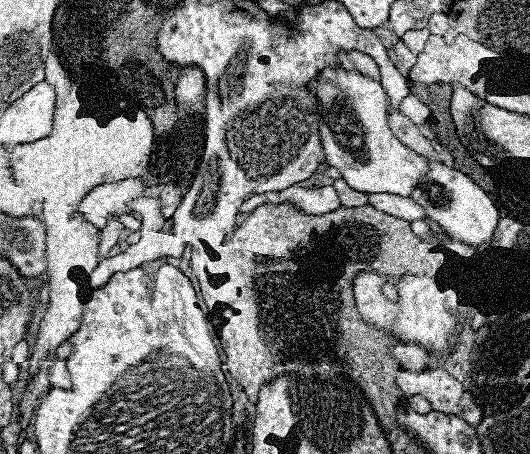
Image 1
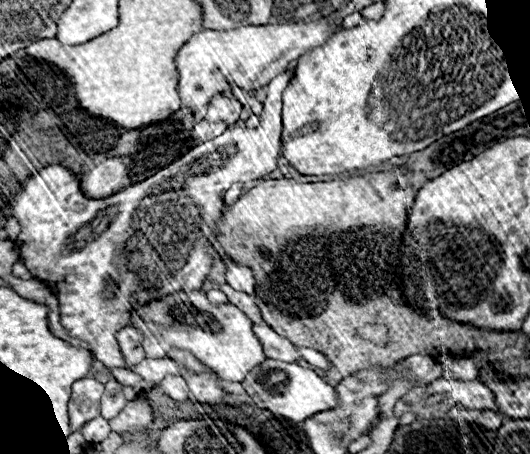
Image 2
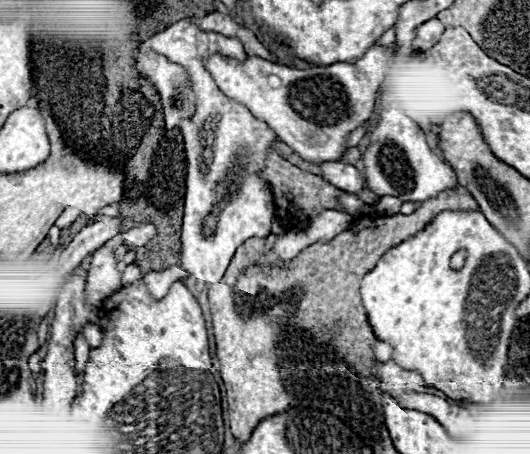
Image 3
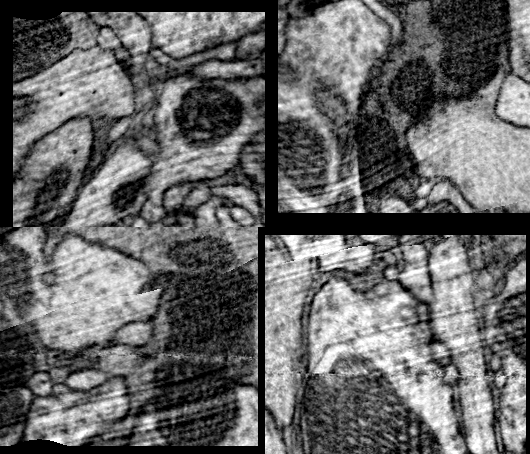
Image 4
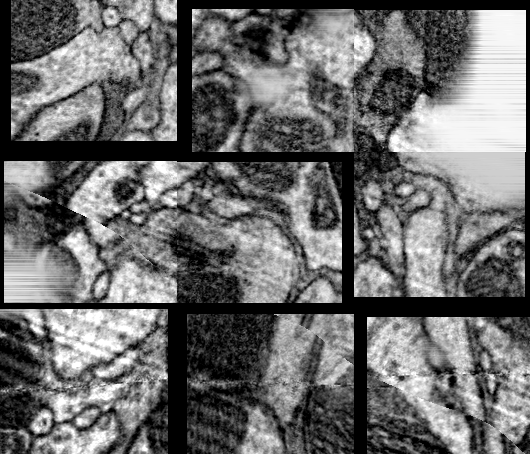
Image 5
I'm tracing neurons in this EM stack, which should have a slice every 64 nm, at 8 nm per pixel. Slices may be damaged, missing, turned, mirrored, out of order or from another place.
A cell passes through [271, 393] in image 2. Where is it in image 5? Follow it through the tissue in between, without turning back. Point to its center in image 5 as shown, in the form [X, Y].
[115, 185]

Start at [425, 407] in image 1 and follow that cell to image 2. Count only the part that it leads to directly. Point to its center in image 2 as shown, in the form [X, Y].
[462, 369]

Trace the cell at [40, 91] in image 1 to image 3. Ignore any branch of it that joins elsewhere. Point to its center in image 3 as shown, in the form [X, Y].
[23, 143]

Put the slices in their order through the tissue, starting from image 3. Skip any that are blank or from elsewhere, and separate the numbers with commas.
3, 4, 5, 1, 2

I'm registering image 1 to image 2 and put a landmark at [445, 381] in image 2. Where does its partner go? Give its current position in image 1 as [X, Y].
[434, 371]

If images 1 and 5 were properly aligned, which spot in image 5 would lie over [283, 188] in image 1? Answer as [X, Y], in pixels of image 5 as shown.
[244, 191]

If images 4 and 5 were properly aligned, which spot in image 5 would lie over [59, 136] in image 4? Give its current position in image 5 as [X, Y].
[76, 105]

